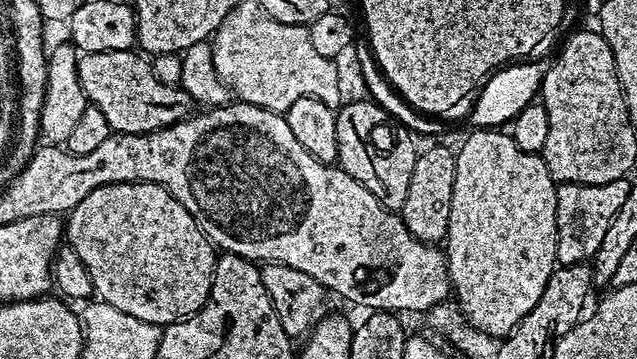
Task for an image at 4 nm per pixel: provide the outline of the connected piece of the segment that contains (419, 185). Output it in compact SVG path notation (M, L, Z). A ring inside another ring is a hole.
M435 144L416 155L413 178L409 178L409 194L405 194L401 209L405 226L413 239L436 246L446 241L449 210L453 202L453 178L457 178L457 162L452 149L447 149L443 144Z

